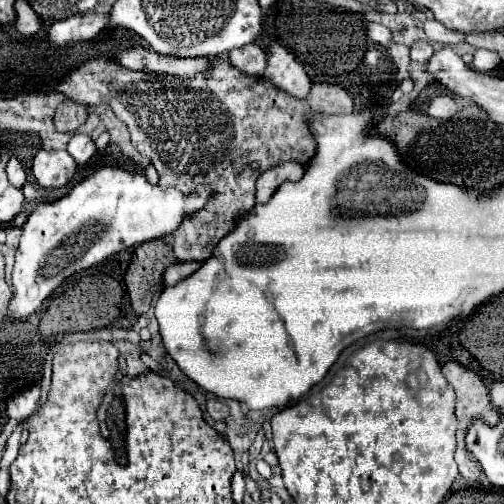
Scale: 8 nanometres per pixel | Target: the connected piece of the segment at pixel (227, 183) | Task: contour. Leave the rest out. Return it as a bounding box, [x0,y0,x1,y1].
[55,57,353,261]

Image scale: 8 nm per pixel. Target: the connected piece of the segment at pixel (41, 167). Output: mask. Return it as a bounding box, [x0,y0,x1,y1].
[33,150,77,189]

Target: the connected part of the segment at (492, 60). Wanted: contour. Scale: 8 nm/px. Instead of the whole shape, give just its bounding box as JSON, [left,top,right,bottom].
[473,49,501,73]

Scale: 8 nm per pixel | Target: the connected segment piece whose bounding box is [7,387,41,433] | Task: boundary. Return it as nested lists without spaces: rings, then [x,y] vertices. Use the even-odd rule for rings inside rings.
[[[31,387],[31,389],[23,389],[23,391],[15,393],[7,401],[7,415],[19,423],[15,433],[21,433],[21,423],[27,421],[33,413],[37,413],[37,409],[39,409],[39,393],[41,393],[39,387]]]

